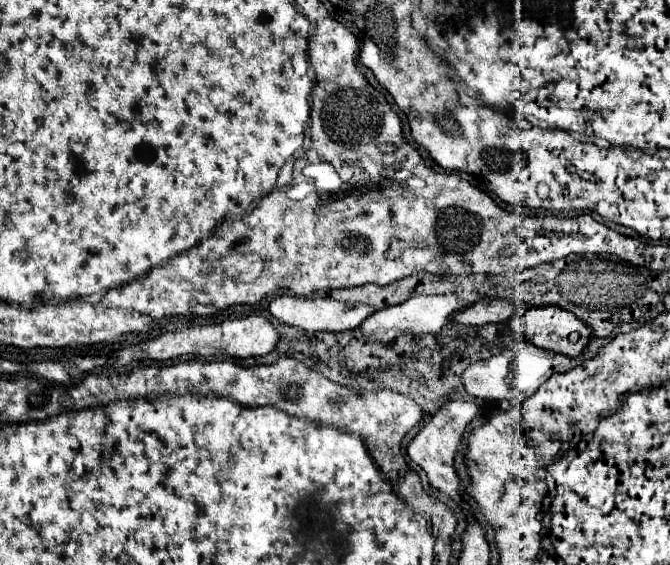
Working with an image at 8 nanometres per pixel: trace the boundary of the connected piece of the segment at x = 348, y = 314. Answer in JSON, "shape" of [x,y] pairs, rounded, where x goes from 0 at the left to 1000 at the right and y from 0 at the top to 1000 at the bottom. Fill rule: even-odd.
{"shape":[[[421,522],[412,526],[403,536],[403,554],[427,575],[439,575],[454,586],[493,586],[493,589],[510,589],[510,586],[528,586],[534,582],[543,565],[549,565],[561,547],[555,540],[543,536],[513,536],[501,529],[454,529],[454,526],[433,526]]]}

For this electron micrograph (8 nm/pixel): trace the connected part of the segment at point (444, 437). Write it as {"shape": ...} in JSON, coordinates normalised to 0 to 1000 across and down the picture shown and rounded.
{"shape":[[[687,706],[672,710],[627,759],[627,766],[609,788],[612,812],[636,834],[639,855],[648,865],[672,876],[681,890],[687,890],[687,876],[684,876],[687,848],[681,844],[681,834],[678,834],[678,805],[681,805],[681,791],[690,777],[696,752],[710,738],[710,731],[713,731],[713,717],[707,710],[687,710]]]}

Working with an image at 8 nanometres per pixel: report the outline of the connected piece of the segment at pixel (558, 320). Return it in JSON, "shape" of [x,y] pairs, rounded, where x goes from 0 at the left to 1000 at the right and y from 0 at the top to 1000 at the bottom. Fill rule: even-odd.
{"shape":[[[830,540],[785,547],[785,554],[779,561],[764,565],[764,582],[767,582],[770,593],[782,589],[782,600],[797,607],[800,614],[830,621],[830,625],[839,625],[839,628],[848,628],[848,632],[869,628],[869,621],[878,614],[878,604],[884,600],[884,582],[881,582],[878,572],[872,572],[869,565],[854,558],[851,550],[842,550],[842,547],[830,543]],[[851,589],[863,589],[863,607],[851,604]]]}

